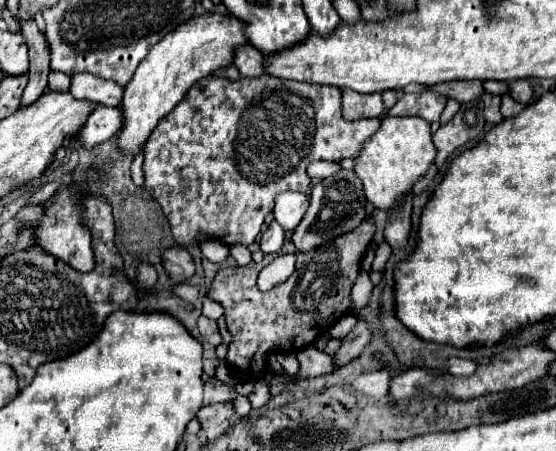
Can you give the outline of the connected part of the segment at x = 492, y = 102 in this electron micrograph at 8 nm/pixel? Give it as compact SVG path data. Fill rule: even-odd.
M483 93L483 103L485 103L485 119L489 123L501 123L503 115L499 113L499 103L501 103L501 95L493 95L493 93Z

